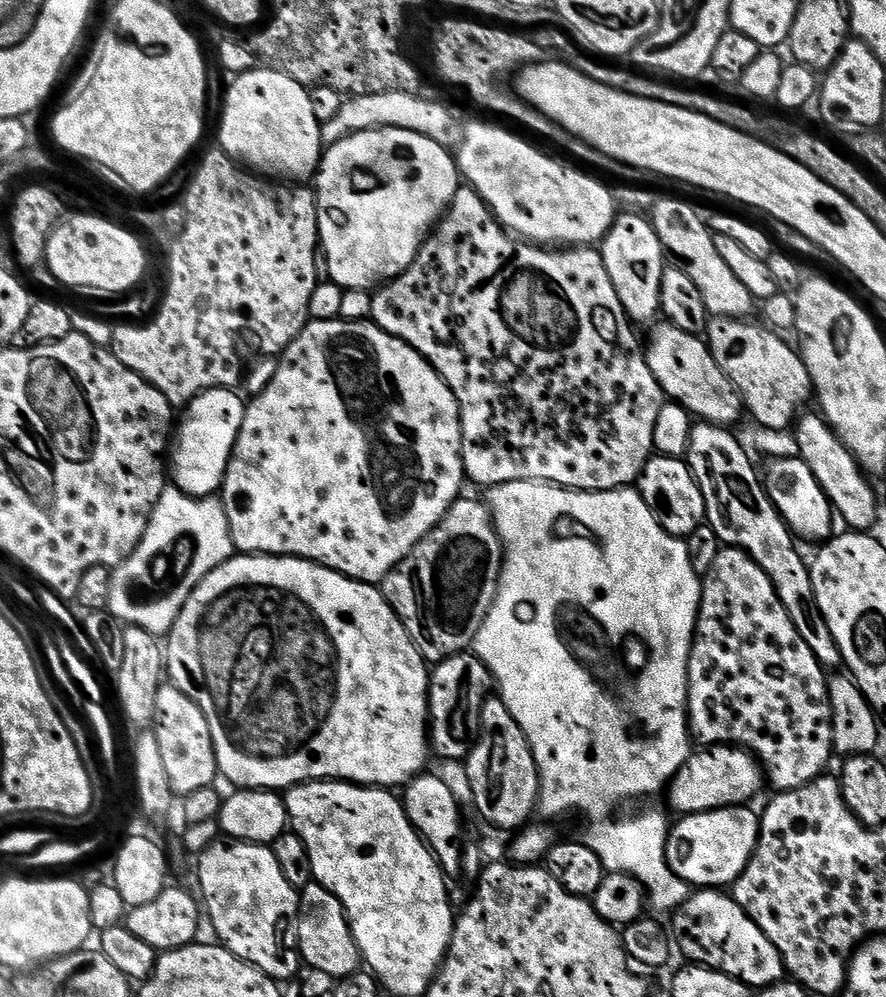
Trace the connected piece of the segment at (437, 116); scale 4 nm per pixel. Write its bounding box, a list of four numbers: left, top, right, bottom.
[320,94,454,146]

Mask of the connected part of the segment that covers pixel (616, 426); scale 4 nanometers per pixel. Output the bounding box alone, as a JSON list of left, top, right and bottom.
[370,186,666,492]

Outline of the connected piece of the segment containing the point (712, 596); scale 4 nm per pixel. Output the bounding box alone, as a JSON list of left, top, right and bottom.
[688,547,834,792]

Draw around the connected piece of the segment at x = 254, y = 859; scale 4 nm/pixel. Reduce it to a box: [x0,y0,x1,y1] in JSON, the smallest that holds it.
[198,838,302,980]

